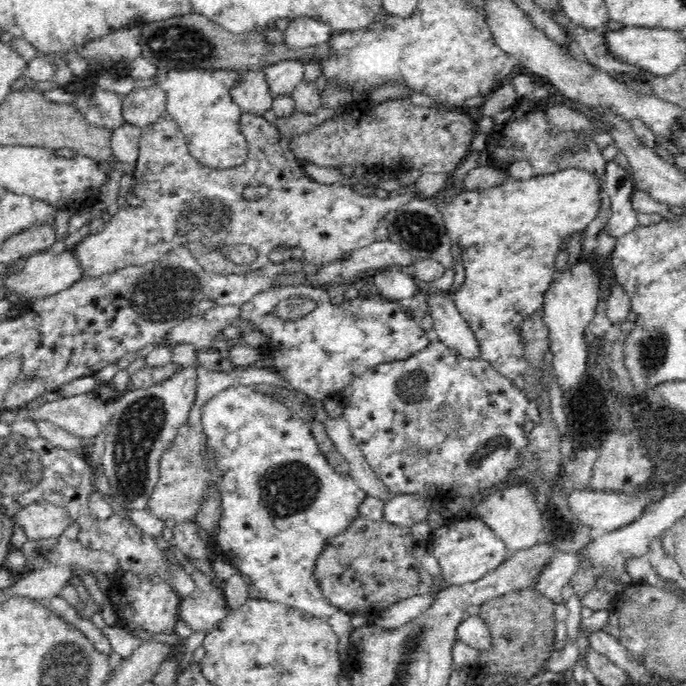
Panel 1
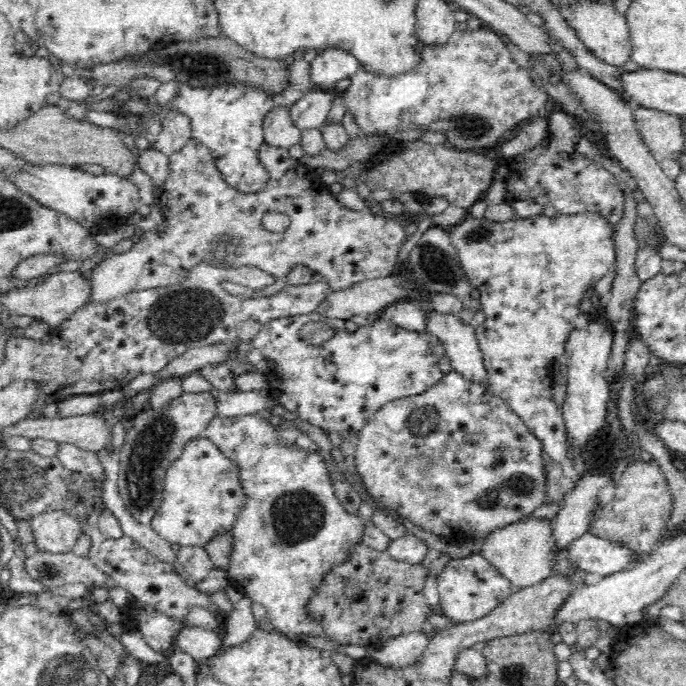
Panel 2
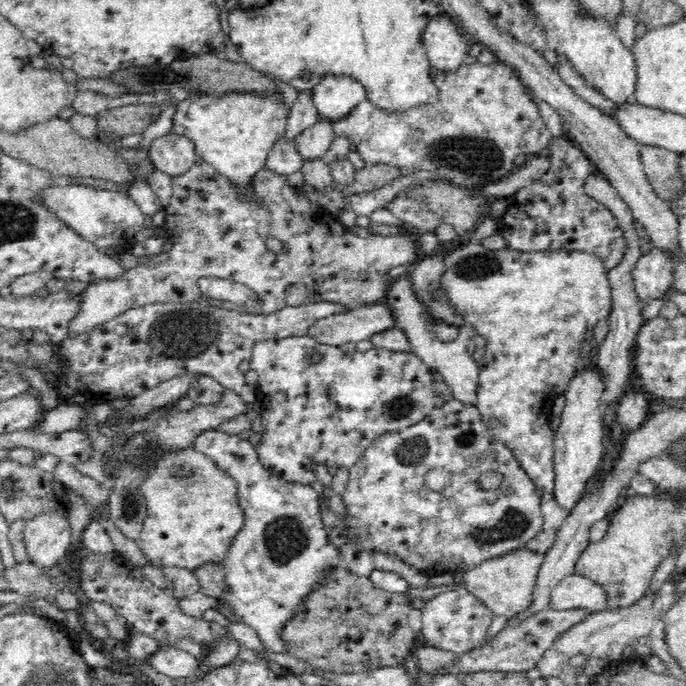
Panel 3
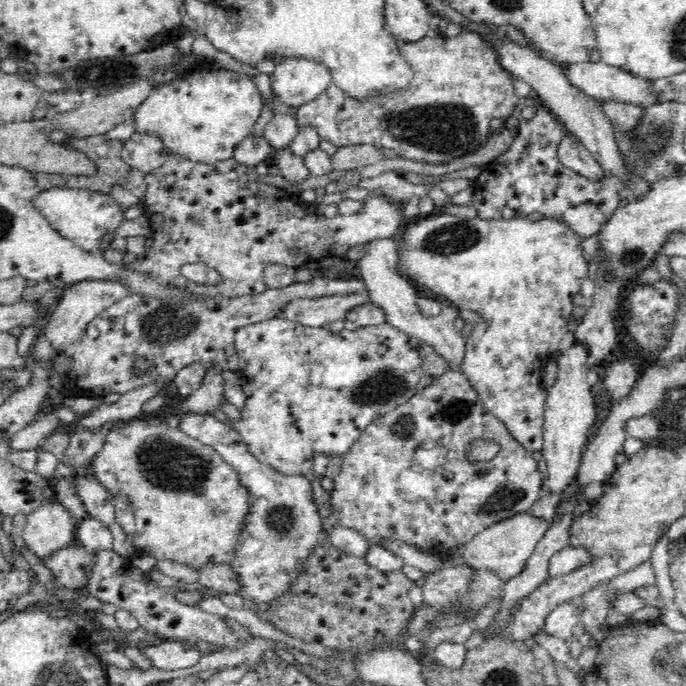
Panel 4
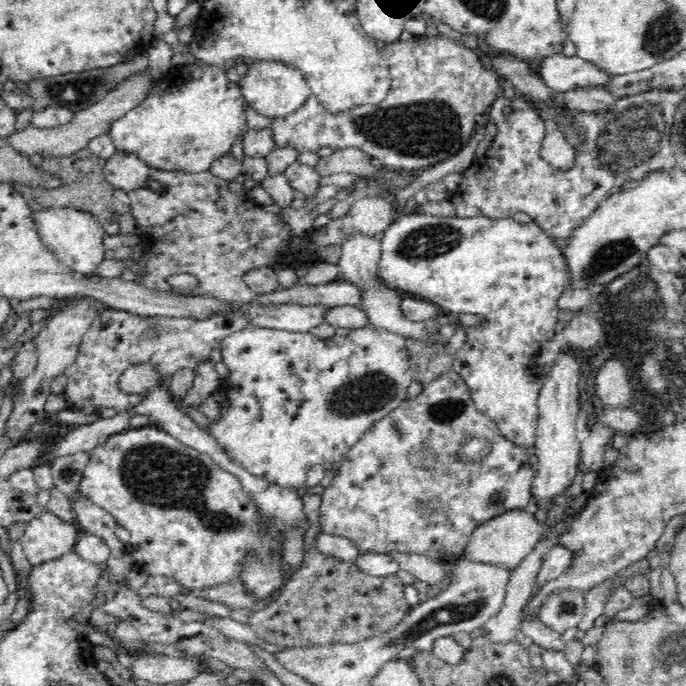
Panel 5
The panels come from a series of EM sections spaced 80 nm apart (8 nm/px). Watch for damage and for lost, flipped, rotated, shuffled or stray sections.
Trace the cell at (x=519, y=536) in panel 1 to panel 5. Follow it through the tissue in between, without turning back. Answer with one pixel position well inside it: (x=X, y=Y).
(x=504, y=541)

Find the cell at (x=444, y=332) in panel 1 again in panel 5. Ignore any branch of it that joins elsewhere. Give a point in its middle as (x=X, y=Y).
(x=360, y=259)

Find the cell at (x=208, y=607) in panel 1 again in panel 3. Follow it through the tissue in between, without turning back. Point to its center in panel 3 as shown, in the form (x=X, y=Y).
(x=169, y=660)

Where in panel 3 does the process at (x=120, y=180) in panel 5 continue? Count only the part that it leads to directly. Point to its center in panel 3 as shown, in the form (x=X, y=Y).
(x=173, y=154)

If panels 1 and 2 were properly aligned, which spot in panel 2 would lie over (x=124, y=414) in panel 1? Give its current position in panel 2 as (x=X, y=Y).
(x=136, y=434)

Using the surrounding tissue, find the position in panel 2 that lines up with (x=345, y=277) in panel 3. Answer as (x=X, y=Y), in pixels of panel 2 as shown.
(x=345, y=251)

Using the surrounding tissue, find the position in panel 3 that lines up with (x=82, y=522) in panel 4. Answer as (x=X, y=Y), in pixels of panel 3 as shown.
(x=85, y=524)

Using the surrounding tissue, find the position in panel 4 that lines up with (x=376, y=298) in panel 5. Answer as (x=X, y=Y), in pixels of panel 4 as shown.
(x=389, y=294)

